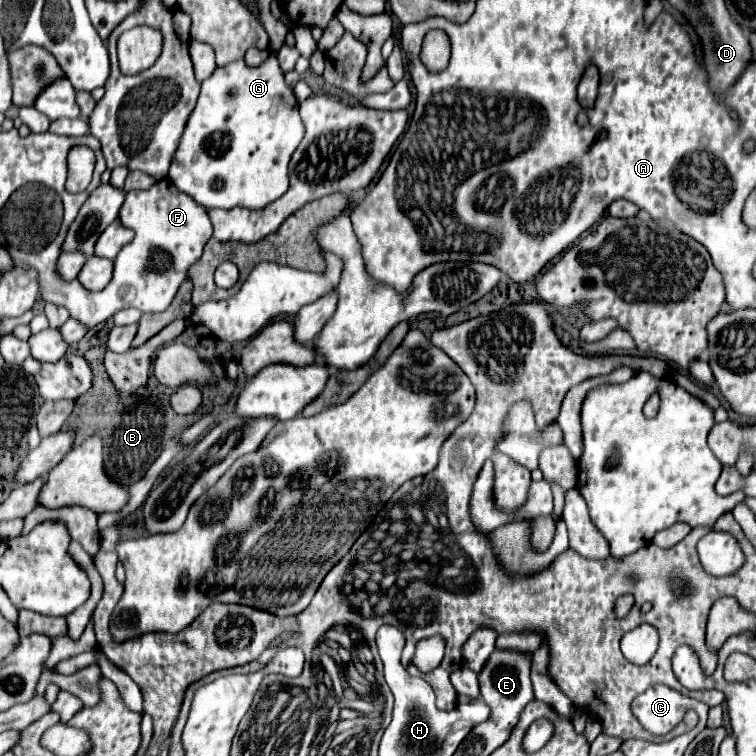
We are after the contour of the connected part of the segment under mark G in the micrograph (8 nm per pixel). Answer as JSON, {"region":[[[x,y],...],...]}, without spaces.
{"region":[[[270,55],[258,67],[234,61],[226,67],[218,67],[214,75],[202,83],[202,93],[186,123],[168,177],[176,189],[188,193],[204,207],[262,209],[288,191],[288,163],[302,137],[304,125],[298,115],[298,101],[284,83],[284,73],[278,67],[276,55]]]}

